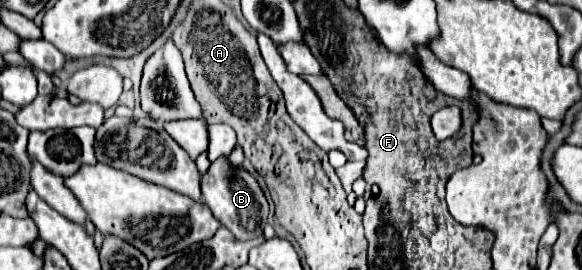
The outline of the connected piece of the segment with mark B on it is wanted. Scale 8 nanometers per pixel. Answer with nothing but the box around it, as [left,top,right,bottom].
[200,156,268,240]

